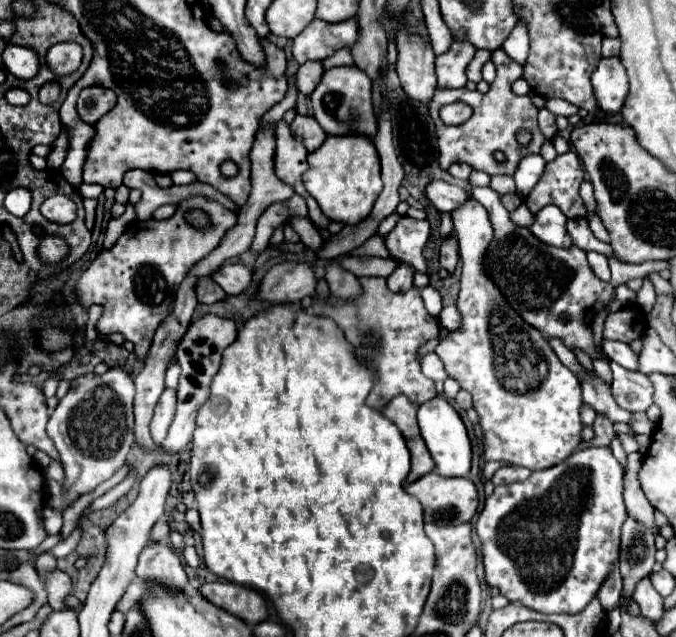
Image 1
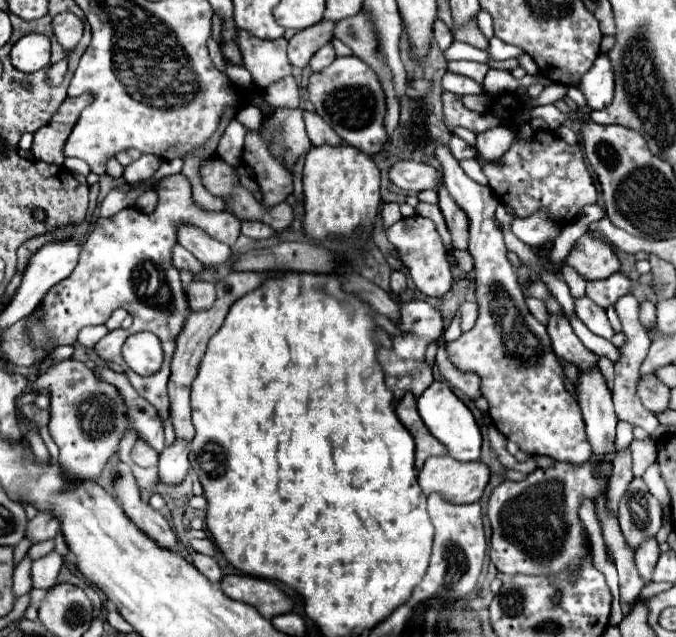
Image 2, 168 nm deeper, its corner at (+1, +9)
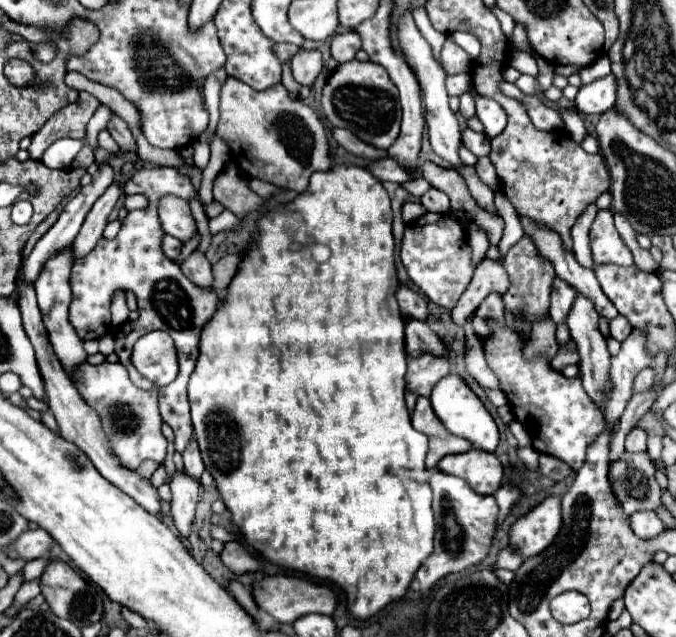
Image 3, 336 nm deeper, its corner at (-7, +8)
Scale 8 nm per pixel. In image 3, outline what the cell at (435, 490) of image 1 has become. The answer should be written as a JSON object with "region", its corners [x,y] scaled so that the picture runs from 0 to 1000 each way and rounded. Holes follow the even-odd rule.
{"region":[[[691,706],[685,713],[658,716],[646,738],[658,738],[661,744],[688,750],[706,776],[732,776],[744,760],[744,728],[732,713],[720,713],[714,706]]]}

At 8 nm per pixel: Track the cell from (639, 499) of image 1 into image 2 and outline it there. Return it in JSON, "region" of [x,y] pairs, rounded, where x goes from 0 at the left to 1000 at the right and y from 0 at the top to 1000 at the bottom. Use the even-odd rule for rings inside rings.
{"region":[[[916,661],[913,664],[913,705],[925,705],[933,692],[936,692],[936,664],[928,661]]]}

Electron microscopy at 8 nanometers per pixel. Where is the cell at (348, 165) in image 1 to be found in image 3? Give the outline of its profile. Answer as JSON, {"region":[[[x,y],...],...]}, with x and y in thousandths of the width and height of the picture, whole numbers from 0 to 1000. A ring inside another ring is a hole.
{"region":[[[499,257],[481,270],[466,270],[460,276],[460,289],[457,289],[457,305],[442,305],[433,317],[422,320],[422,330],[416,333],[416,327],[389,336],[383,342],[383,374],[380,374],[380,389],[371,389],[365,396],[365,402],[357,411],[354,427],[348,430],[342,449],[336,452],[336,462],[342,462],[339,468],[333,468],[333,474],[327,477],[327,484],[321,484],[321,490],[315,493],[315,499],[303,509],[300,521],[297,521],[297,537],[294,537],[294,562],[291,562],[291,575],[283,587],[280,597],[280,634],[283,634],[283,659],[286,659],[286,678],[291,684],[294,694],[294,706],[300,713],[300,725],[306,741],[318,750],[321,769],[336,794],[336,801],[342,804],[342,823],[351,829],[351,841],[362,848],[365,857],[371,857],[383,873],[389,873],[392,879],[398,879],[401,885],[422,892],[422,895],[436,895],[445,898],[463,911],[472,914],[493,914],[496,920],[501,920],[513,939],[513,951],[516,951],[516,964],[525,973],[546,973],[552,967],[558,967],[572,948],[593,942],[611,907],[614,898],[623,892],[623,882],[629,882],[629,876],[635,876],[635,870],[641,870],[641,841],[643,841],[643,810],[641,810],[641,797],[638,797],[638,766],[635,766],[635,738],[629,735],[629,713],[632,713],[632,684],[617,678],[608,669],[608,656],[605,647],[599,641],[599,584],[602,584],[602,553],[599,553],[599,524],[596,524],[596,499],[584,471],[584,455],[590,452],[590,440],[587,440],[587,427],[584,427],[584,408],[581,408],[581,389],[584,389],[584,377],[578,367],[578,317],[575,317],[575,305],[567,295],[564,283],[555,279],[543,264],[534,261],[522,261],[522,257]]]}

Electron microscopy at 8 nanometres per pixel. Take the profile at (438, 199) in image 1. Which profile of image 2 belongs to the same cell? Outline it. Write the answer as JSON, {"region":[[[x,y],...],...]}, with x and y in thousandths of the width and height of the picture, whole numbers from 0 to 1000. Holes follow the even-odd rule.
{"region":[[[587,253],[575,262],[575,281],[596,300],[620,303],[629,297],[646,300],[652,287],[652,272],[632,256],[620,253]]]}

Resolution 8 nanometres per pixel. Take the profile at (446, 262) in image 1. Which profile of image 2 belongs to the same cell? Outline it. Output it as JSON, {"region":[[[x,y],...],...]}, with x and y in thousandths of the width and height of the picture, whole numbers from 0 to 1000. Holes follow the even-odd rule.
{"region":[[[655,287],[649,290],[646,303],[649,303],[649,328],[655,331],[661,356],[670,369],[673,391],[691,391],[691,385],[694,385],[694,344],[691,344],[688,331],[667,312],[667,306]]]}

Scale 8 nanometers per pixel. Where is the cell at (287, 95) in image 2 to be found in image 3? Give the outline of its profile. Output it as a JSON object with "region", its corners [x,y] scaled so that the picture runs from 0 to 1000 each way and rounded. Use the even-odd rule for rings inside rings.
{"region":[[[425,100],[425,104],[419,104],[416,132],[422,135],[422,141],[428,141],[430,148],[436,148],[436,154],[442,154],[442,138],[451,138],[451,135],[445,135],[445,132],[439,132],[439,129],[436,129],[436,122],[433,122],[433,116],[430,116],[430,104],[428,104],[428,100]]]}

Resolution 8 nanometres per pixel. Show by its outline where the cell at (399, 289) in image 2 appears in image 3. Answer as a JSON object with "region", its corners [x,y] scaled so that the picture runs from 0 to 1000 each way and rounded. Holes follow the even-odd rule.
{"region":[[[593,449],[584,458],[584,468],[590,474],[590,484],[593,484],[596,496],[611,496],[611,499],[629,502],[629,496],[632,496],[632,474],[629,474],[629,468],[623,462],[611,458],[602,449]]]}

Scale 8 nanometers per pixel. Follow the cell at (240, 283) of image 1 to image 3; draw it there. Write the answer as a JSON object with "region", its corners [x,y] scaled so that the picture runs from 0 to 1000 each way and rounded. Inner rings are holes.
{"region":[[[241,308],[235,317],[235,342],[241,361],[268,380],[280,380],[286,370],[291,370],[291,349],[283,336],[280,317],[271,311]]]}

